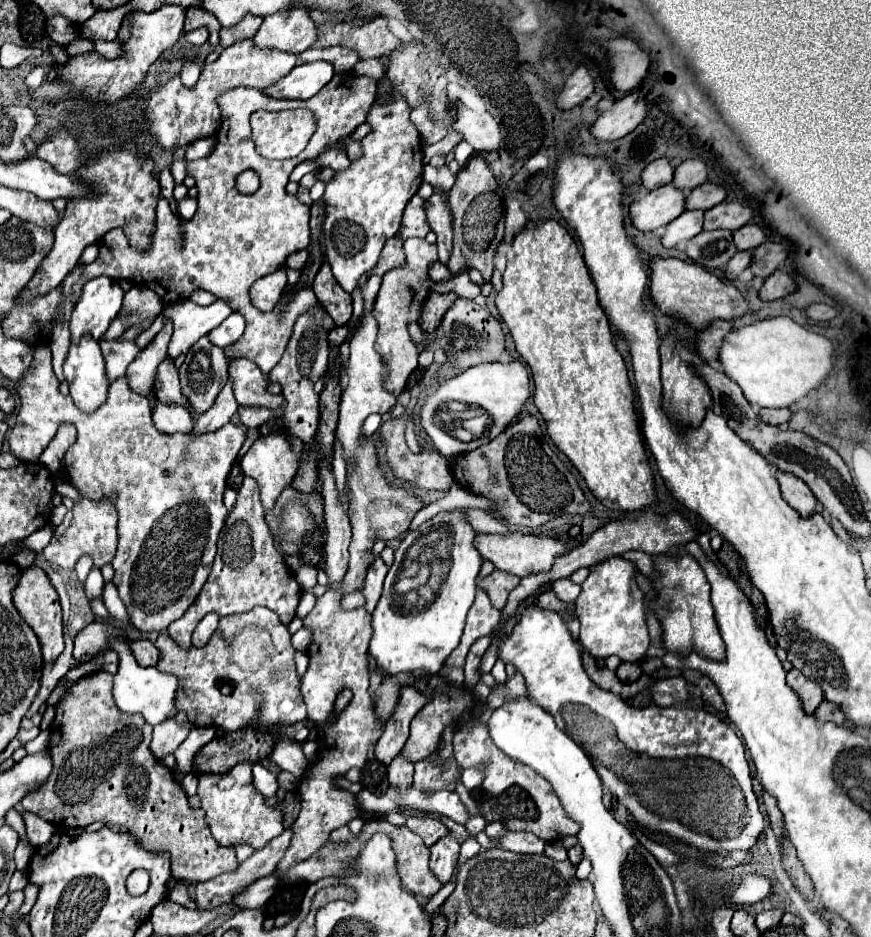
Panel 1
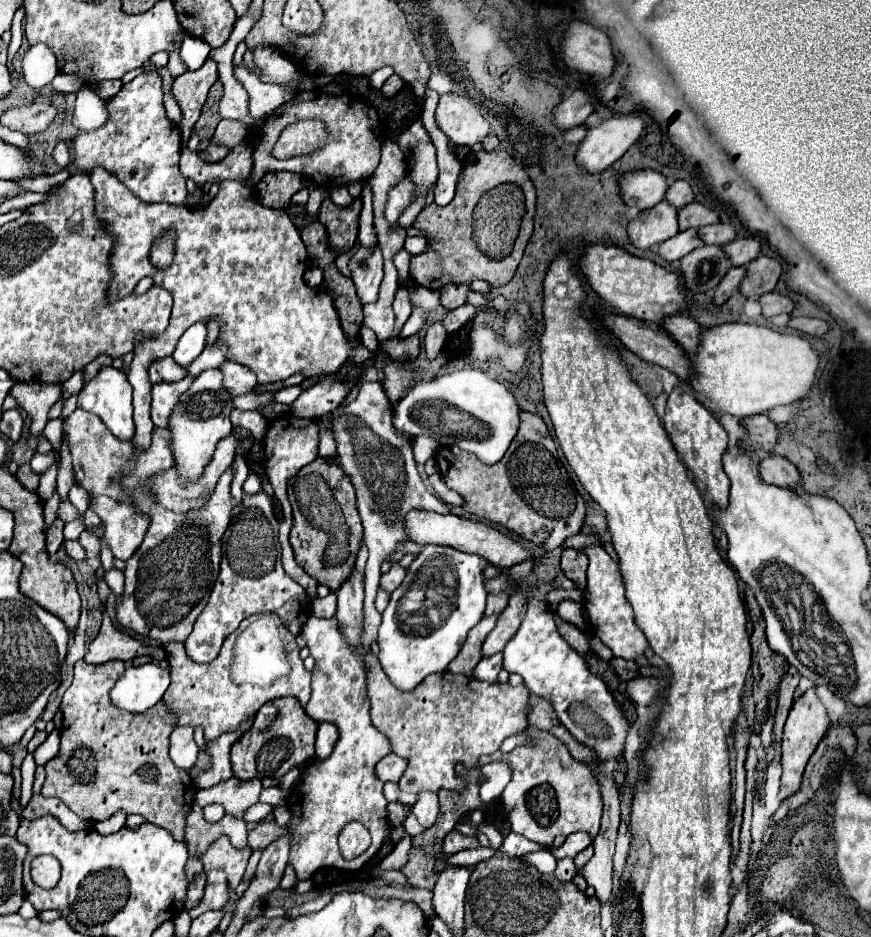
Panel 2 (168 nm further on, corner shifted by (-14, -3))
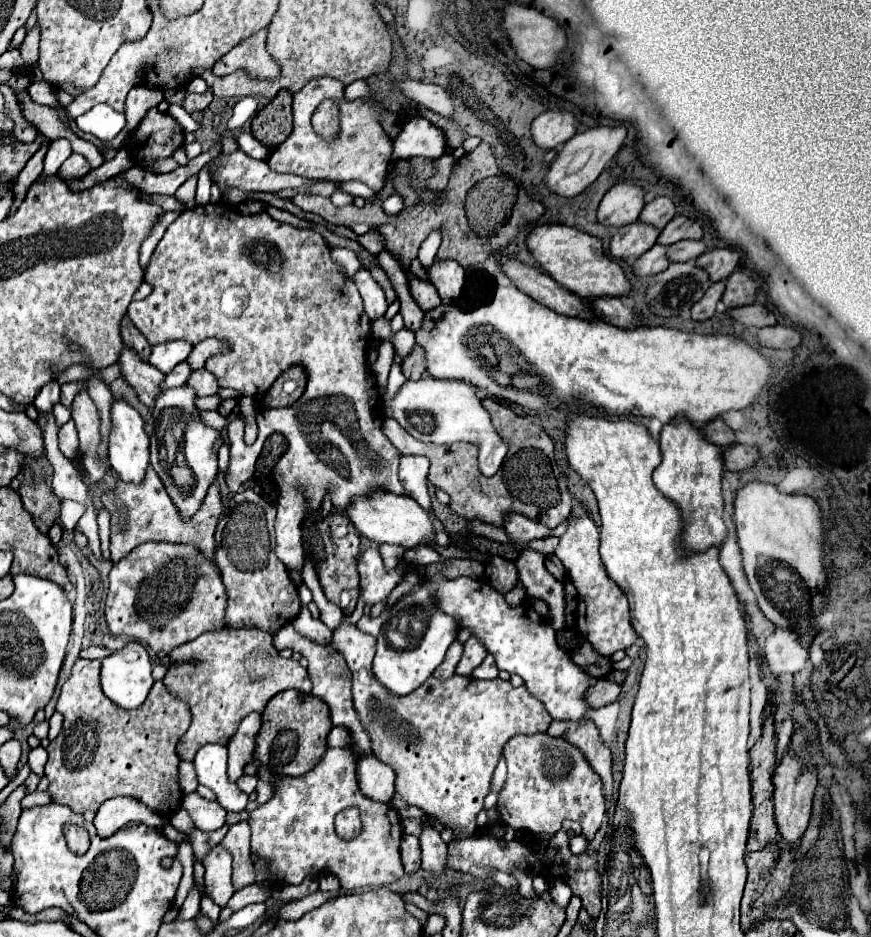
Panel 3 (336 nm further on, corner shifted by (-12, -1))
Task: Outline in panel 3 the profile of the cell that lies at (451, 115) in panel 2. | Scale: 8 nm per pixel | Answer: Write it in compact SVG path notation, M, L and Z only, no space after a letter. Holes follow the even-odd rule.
M406 80L400 84L400 90L412 98L414 102L426 106L428 110L444 116L444 118L454 118L454 102L450 98L450 94L438 86L438 84L422 84L422 82L414 82L414 80Z

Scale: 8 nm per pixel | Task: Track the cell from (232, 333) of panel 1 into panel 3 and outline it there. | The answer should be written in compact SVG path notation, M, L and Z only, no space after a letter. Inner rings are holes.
M188 360L178 364L172 372L166 374L166 380L162 382L162 388L176 388L176 386L186 386L186 380L192 376L192 366Z

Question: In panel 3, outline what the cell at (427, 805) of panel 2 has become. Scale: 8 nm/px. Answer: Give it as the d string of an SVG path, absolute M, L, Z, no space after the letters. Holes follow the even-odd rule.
M424 824L420 832L420 848L422 848L422 868L430 872L442 872L446 862L446 842L440 838L440 832L432 824Z

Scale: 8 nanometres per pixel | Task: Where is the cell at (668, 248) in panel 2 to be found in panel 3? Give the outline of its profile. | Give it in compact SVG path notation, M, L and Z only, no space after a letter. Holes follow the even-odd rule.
M654 244L646 254L642 254L636 264L634 264L634 272L638 276L652 276L662 272L670 262L666 260L666 252L670 246L662 246L662 244Z

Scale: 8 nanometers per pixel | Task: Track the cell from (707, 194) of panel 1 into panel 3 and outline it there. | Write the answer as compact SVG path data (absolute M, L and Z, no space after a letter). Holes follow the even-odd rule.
M676 216L662 230L658 244L674 244L674 242L686 240L686 238L692 238L692 240L702 238L702 226L696 220L690 220L686 216Z

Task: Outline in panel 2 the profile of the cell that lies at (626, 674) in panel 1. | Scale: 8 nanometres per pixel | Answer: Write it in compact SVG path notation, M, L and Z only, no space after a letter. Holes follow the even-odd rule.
M612 658L610 660L610 666L612 670L616 672L616 676L620 680L632 680L632 678L638 678L638 664L636 662L630 662L630 660L620 660L620 658Z

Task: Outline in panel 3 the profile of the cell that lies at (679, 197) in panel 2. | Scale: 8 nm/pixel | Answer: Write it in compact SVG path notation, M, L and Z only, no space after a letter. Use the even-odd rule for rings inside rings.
M658 196L652 202L648 202L640 214L642 222L654 224L658 228L664 228L676 214L676 206L674 200L670 196Z

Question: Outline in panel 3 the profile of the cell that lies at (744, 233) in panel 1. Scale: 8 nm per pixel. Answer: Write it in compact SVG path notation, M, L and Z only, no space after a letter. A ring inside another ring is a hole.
M718 248L704 252L696 262L710 272L712 282L718 282L718 280L726 280L736 270L740 262L740 254L732 248Z

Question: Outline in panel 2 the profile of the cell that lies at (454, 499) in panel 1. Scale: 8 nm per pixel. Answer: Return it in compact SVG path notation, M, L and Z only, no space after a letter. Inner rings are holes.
M405 542L399 549L397 549L392 557L390 558L391 562L397 563L404 555L413 554L417 555L421 552L423 546L416 544L415 542Z

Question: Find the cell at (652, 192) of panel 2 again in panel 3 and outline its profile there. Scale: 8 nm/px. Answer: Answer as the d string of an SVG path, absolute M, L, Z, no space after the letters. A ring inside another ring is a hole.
M618 182L602 198L598 220L606 226L626 226L640 218L642 208L644 190L632 182Z

